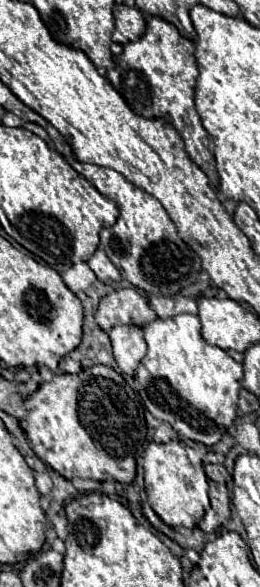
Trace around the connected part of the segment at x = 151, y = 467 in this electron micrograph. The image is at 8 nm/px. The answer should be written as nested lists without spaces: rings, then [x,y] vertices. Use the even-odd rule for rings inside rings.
[[[179,437],[169,443],[150,443],[147,441],[146,447],[147,449],[143,453],[145,491],[147,491],[151,509],[163,519],[165,525],[191,529],[198,523],[198,527],[200,526],[202,530],[210,533],[216,532],[228,522],[223,523],[211,507],[211,497],[209,497],[211,480],[204,472],[203,453],[186,445],[179,440]],[[197,497],[200,503],[197,501]],[[201,517],[203,517],[202,520]]]

